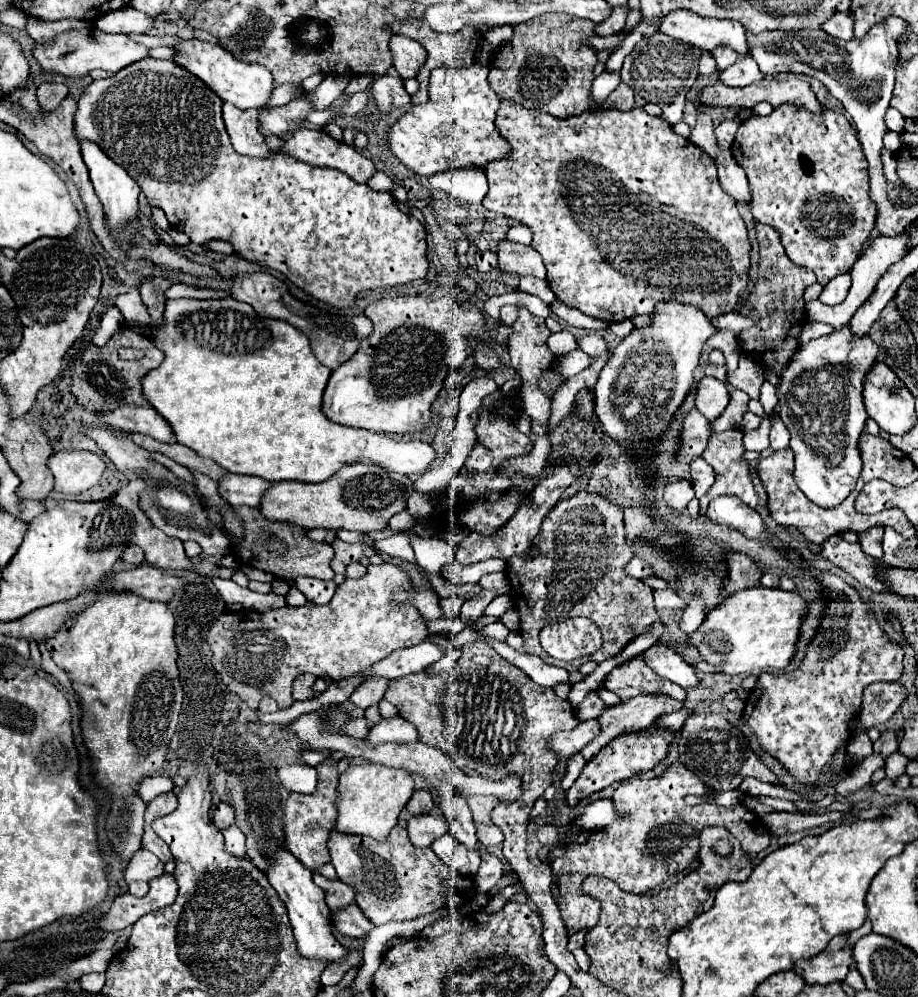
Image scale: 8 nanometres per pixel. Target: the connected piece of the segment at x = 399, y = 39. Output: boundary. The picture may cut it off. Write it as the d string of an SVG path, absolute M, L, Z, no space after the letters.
M393 35L391 37L391 53L393 53L393 67L403 79L411 79L427 61L427 51L421 43L405 37Z

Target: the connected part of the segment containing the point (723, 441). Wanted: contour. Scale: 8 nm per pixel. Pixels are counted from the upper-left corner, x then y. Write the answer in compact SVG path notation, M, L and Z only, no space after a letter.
M731 429L731 431L725 431L725 433L713 433L707 441L707 447L703 451L703 459L715 469L715 477L717 481L713 483L713 487L709 489L709 493L701 499L701 517L699 517L699 523L705 523L705 511L707 511L707 505L709 501L715 497L715 495L735 495L739 497L745 505L749 507L757 507L757 493L755 493L755 487L753 487L753 481L751 481L751 473L749 473L749 461L743 459L743 453L745 453L745 447L743 447L743 433L739 429Z

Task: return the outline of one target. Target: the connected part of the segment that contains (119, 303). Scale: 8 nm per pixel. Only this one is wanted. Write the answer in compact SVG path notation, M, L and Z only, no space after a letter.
M138 289L119 295L115 305L119 311L123 313L123 317L127 323L145 323L145 325L153 325L147 313L147 307L143 305L143 301Z

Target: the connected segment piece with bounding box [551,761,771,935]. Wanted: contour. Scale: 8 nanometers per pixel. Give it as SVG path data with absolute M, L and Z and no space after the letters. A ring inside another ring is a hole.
M681 761L671 763L659 777L623 781L615 789L613 801L619 811L629 813L629 819L617 821L599 831L591 831L585 843L573 841L565 845L565 855L551 861L551 893L559 905L567 935L581 929L591 929L595 925L595 899L581 895L579 891L585 875L605 875L623 891L643 895L683 873L699 857L699 833L711 825L727 827L743 843L743 847L747 845L747 853L759 853L769 847L771 835L755 811L739 803L737 821L737 815L727 813L727 807L711 801L711 793L713 791ZM687 795L699 795L703 801L699 805L687 805Z

